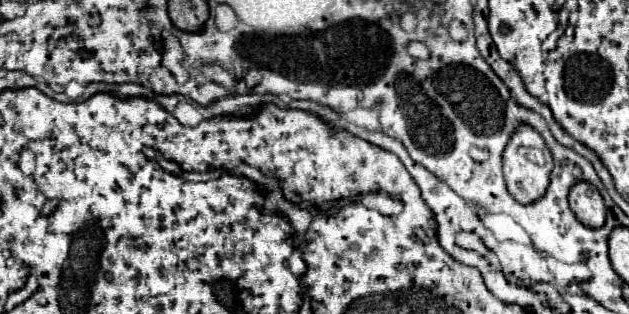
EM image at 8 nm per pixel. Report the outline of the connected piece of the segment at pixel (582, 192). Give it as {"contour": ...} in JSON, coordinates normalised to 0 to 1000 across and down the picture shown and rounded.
{"contour":[[[919,576],[909,589],[903,621],[906,666],[913,672],[916,697],[935,723],[957,723],[963,697],[963,653],[957,621],[948,596],[932,576]]]}

